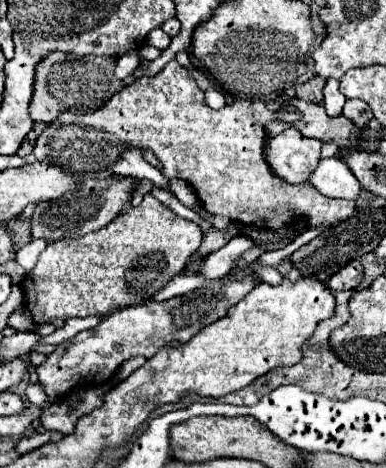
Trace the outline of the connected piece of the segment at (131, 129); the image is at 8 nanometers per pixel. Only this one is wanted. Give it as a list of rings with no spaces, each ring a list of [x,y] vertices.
[[[173,59],[163,67],[159,75],[135,79],[129,87],[123,87],[93,113],[61,113],[61,117],[57,117],[57,121],[51,121],[37,139],[33,155],[37,161],[51,161],[53,165],[59,165],[75,175],[85,175],[91,171],[105,169],[109,163],[117,161],[119,155],[127,149],[127,145],[133,145],[137,149],[151,149],[163,163],[161,171],[165,173],[165,177],[179,177],[193,185],[205,211],[229,217],[231,221],[239,221],[245,225],[271,229],[281,239],[291,241],[297,235],[295,225],[299,225],[299,231],[321,225],[337,225],[347,221],[355,211],[355,201],[323,197],[317,189],[313,189],[313,185],[287,183],[283,177],[277,177],[269,169],[263,157],[263,147],[267,143],[265,125],[271,121],[293,123],[297,119],[301,119],[301,113],[269,111],[263,101],[243,99],[233,99],[233,105],[225,105],[223,109],[215,111],[205,103],[205,93],[197,87],[193,75]]]

